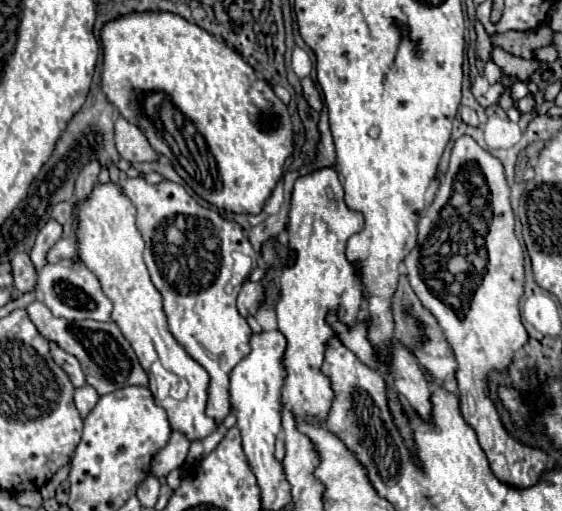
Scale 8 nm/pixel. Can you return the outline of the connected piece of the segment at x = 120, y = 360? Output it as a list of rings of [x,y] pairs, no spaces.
[[[34,300],[26,310],[30,320],[36,324],[36,328],[46,340],[58,342],[68,354],[80,360],[82,370],[86,374],[86,382],[94,386],[100,396],[120,390],[124,386],[148,386],[148,374],[140,366],[128,340],[122,336],[120,328],[112,320],[110,322],[96,322],[96,320],[70,322],[64,318],[54,318],[44,306],[44,302],[40,300]]]

